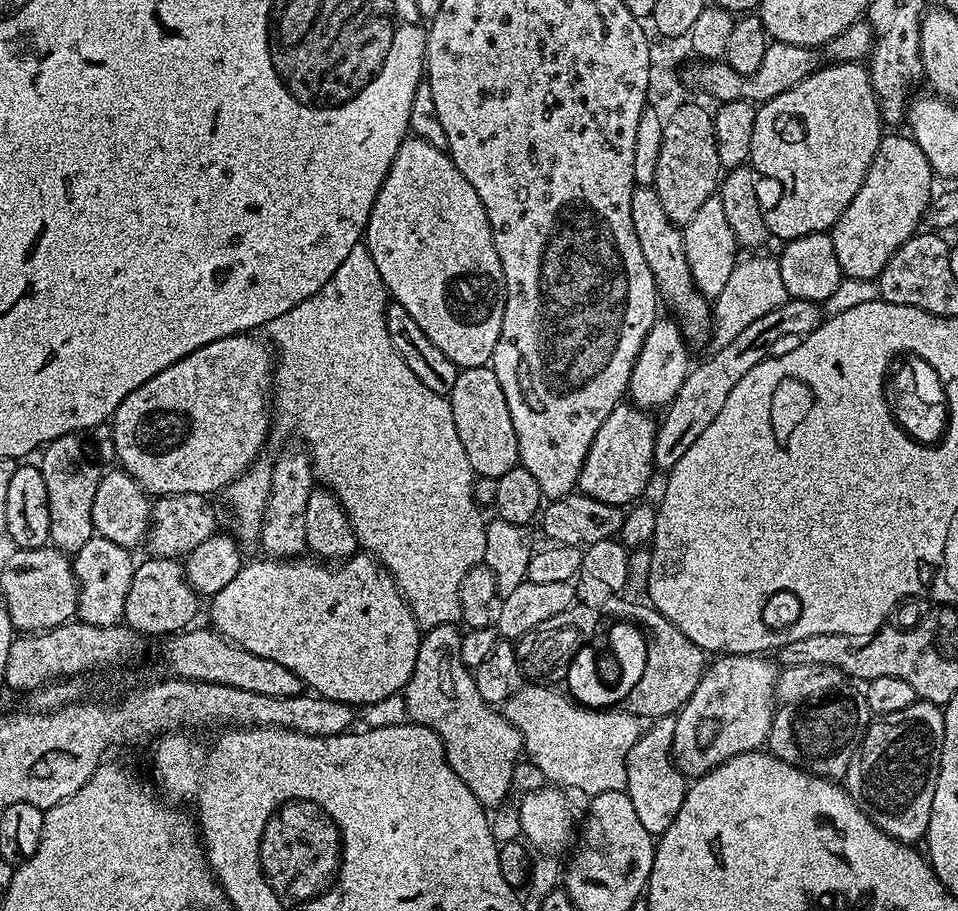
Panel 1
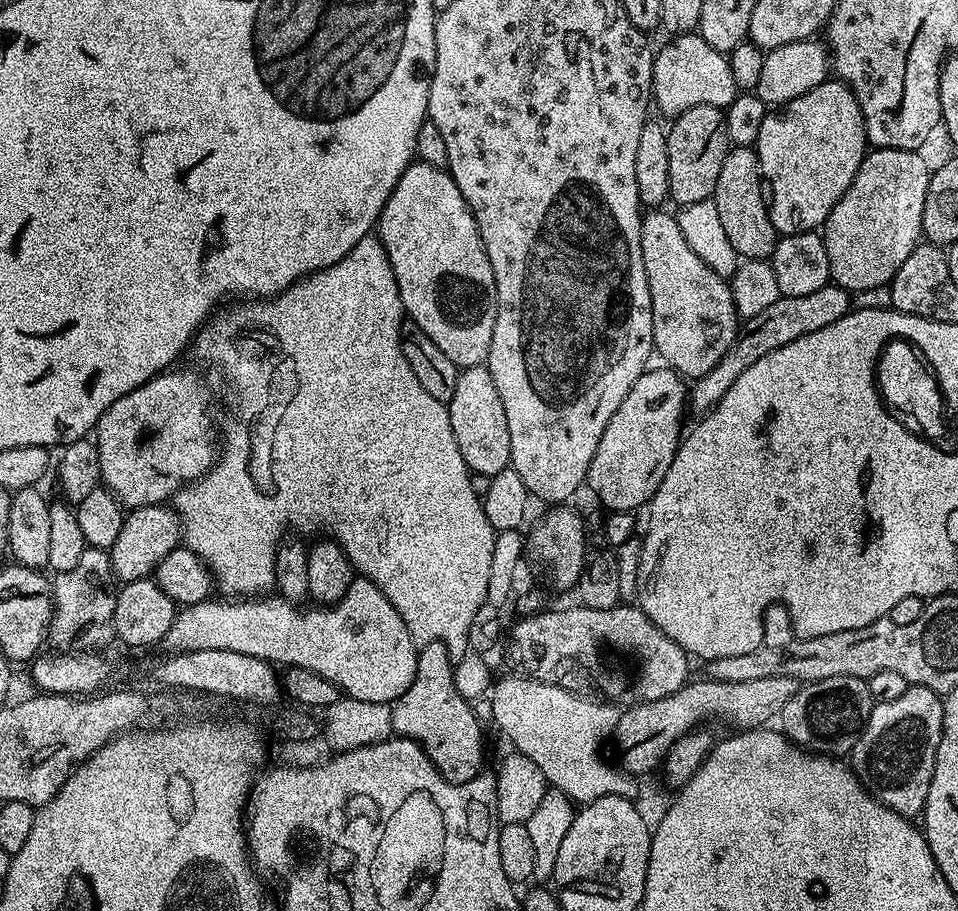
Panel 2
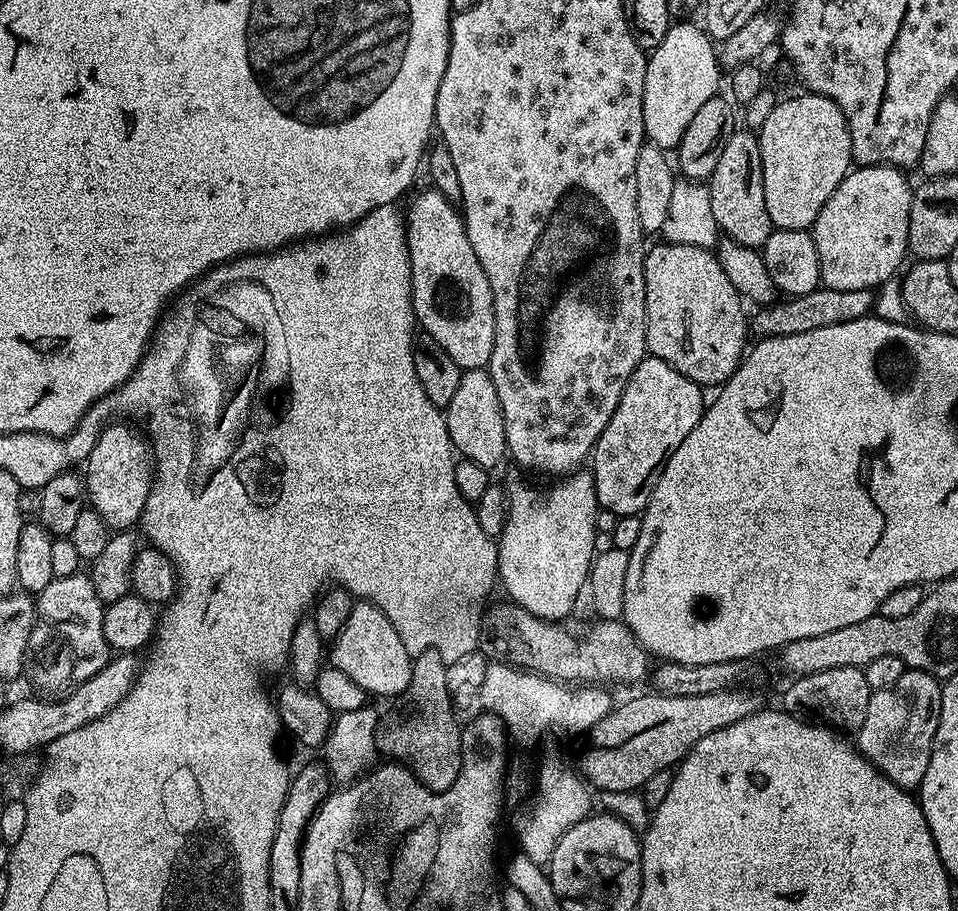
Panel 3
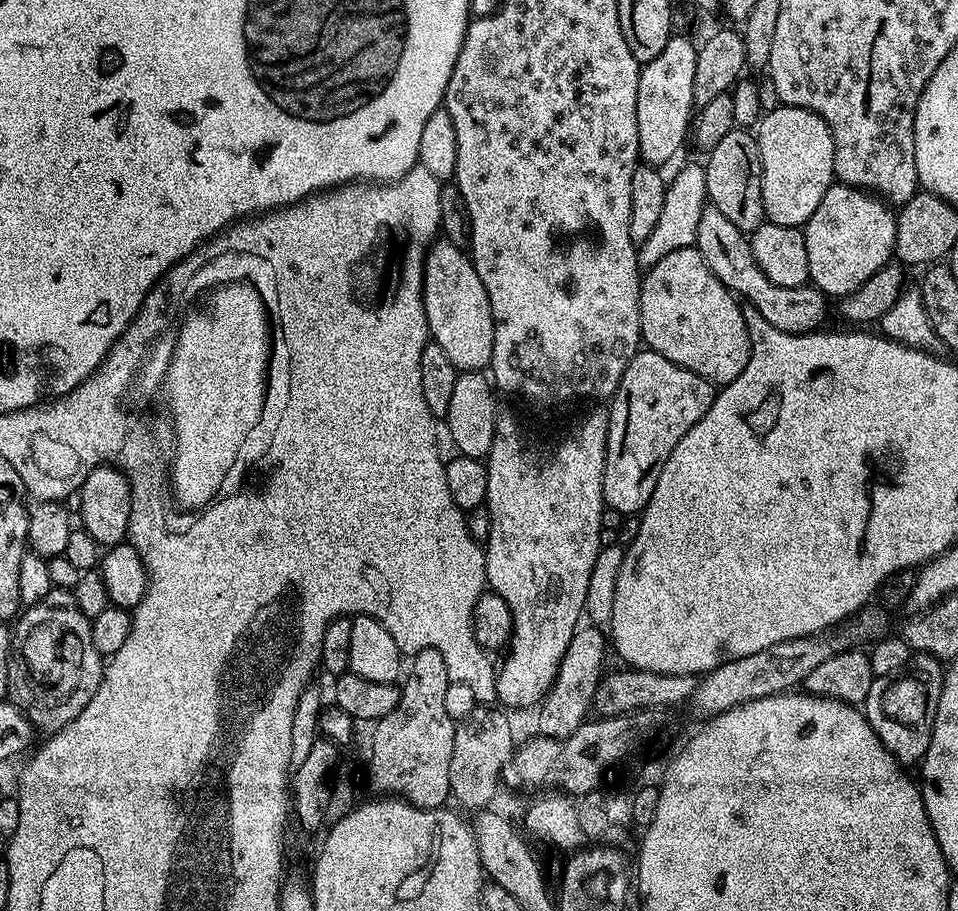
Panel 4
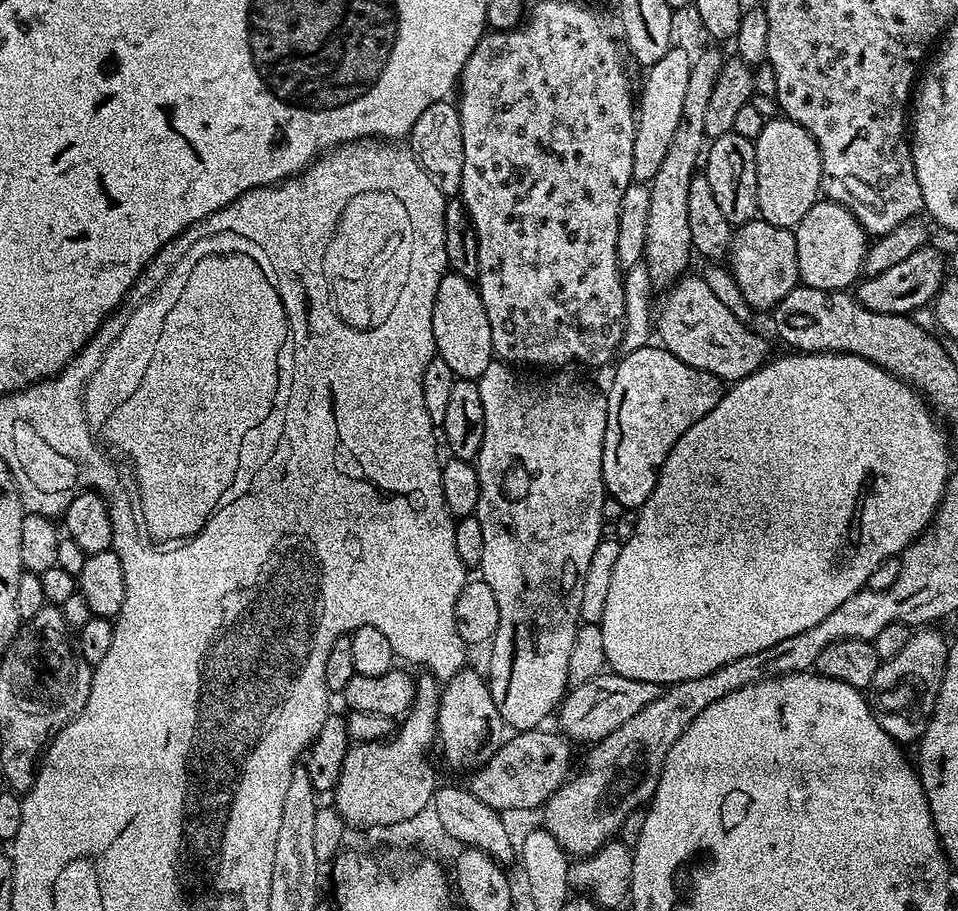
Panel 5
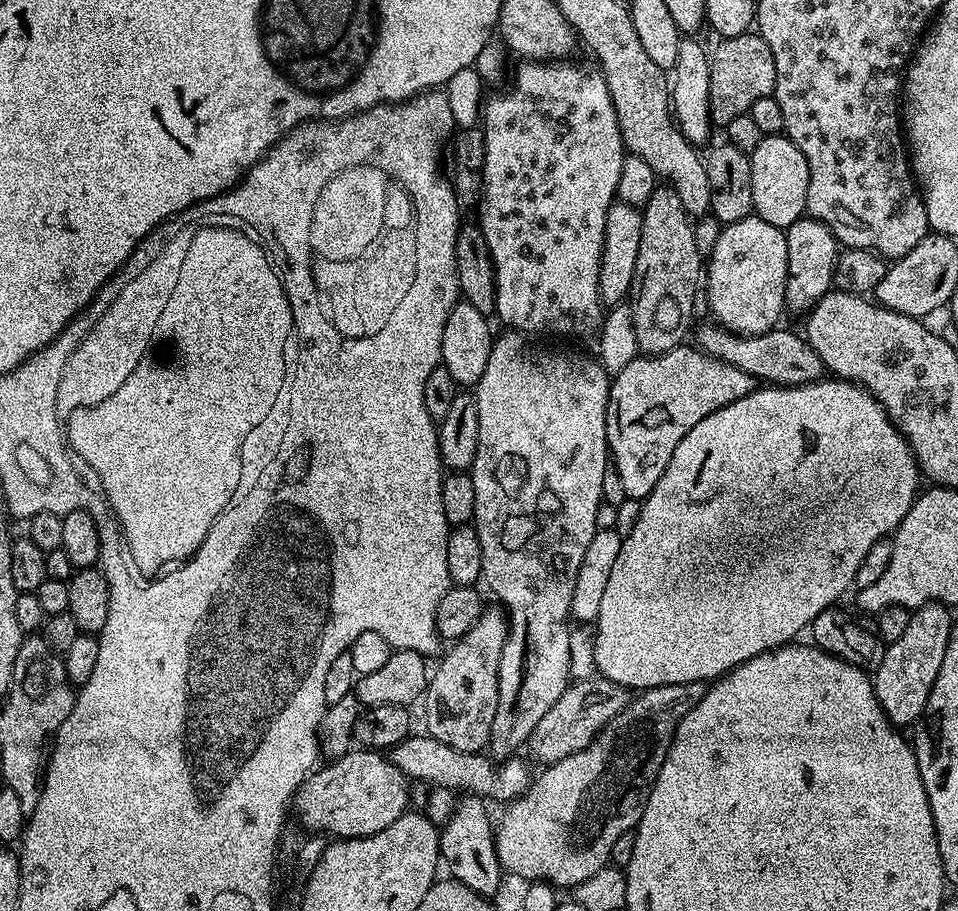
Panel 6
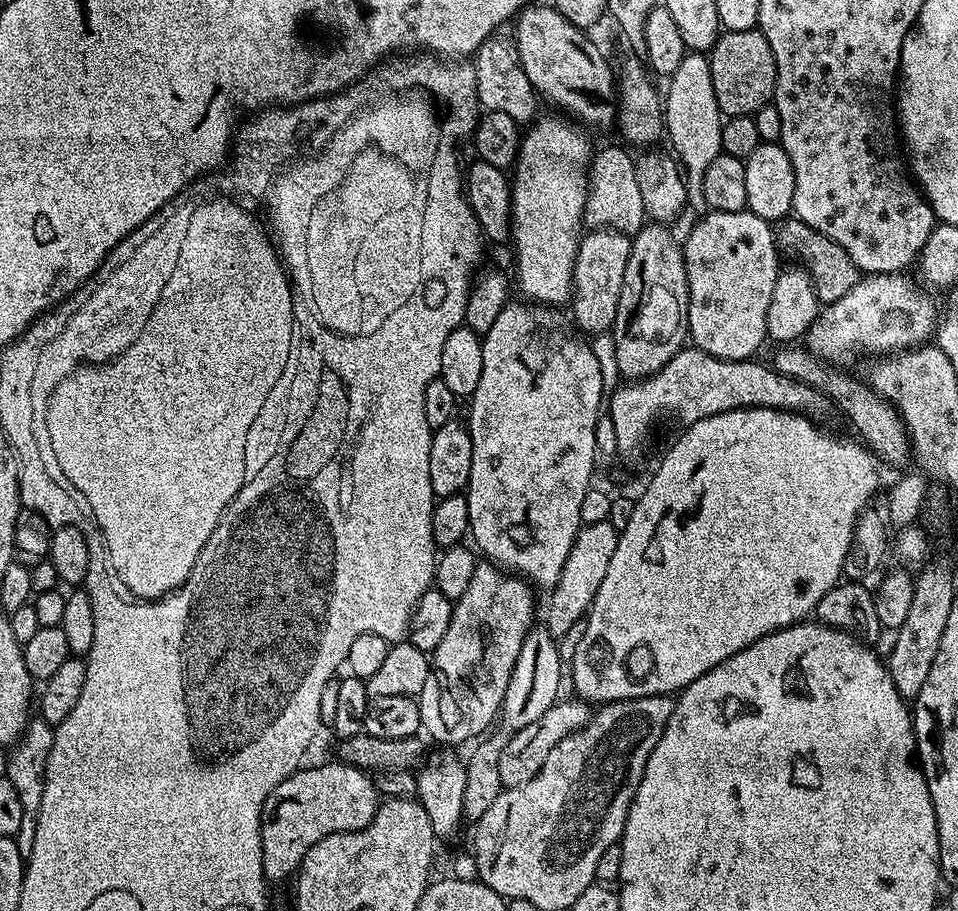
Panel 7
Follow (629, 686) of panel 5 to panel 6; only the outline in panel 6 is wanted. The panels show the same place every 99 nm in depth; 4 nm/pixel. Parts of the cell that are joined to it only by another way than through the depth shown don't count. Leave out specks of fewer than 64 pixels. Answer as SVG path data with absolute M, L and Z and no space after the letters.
M580 678L569 683L558 702L546 710L542 722L538 722L532 732L530 749L533 758L540 766L547 766L582 750L628 705L629 699L629 689L603 678Z

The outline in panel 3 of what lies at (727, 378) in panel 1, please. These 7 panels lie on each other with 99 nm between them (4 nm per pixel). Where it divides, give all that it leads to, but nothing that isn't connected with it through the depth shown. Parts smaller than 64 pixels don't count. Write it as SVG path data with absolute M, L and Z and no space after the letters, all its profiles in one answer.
M823 286L805 296L793 296L761 307L756 317L751 317L750 328L757 337L806 334L806 330L818 330L822 326L838 326L842 322L854 322L873 311L873 289L834 290Z

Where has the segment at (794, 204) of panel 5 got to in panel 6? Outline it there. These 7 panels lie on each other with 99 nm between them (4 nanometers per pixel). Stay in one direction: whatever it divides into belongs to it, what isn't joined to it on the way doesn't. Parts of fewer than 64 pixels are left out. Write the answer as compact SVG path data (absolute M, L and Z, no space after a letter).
M764 136L750 154L750 194L752 211L761 216L770 226L787 229L806 212L806 194L810 182L810 166L787 136Z

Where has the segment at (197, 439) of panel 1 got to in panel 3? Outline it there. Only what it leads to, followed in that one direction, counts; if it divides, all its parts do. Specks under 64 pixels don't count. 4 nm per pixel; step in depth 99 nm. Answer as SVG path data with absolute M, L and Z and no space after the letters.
M109 422L101 428L94 442L94 450L90 450L87 468L86 500L100 515L104 525L109 530L128 530L139 525L154 479L154 461L149 441L131 423Z

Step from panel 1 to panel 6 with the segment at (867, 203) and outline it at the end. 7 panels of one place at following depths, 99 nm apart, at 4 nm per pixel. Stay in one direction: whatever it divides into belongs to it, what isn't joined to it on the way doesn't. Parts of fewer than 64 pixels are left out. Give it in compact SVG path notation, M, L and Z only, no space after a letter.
M803 216L785 229L787 238L787 280L784 291L785 307L791 312L807 312L831 291L840 248L832 232L823 223Z

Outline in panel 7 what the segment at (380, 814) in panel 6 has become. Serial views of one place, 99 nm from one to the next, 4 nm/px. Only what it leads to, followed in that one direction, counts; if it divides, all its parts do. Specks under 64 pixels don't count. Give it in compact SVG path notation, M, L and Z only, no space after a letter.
M335 762L320 764L317 768L301 767L293 776L288 776L266 798L260 815L262 830L262 866L265 881L284 880L299 869L302 858L314 842L322 842L327 836L350 832L363 832L367 824L372 823L378 807L378 791L375 779L365 769L355 768L353 764Z

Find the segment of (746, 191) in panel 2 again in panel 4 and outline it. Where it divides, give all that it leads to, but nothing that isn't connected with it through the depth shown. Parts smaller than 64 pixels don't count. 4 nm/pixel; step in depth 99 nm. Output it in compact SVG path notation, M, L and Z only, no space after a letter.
M734 130L718 142L707 153L708 162L703 165L707 199L711 207L722 210L738 230L751 234L765 223L764 203L762 202L762 162L760 147L756 145L756 137L748 130Z

